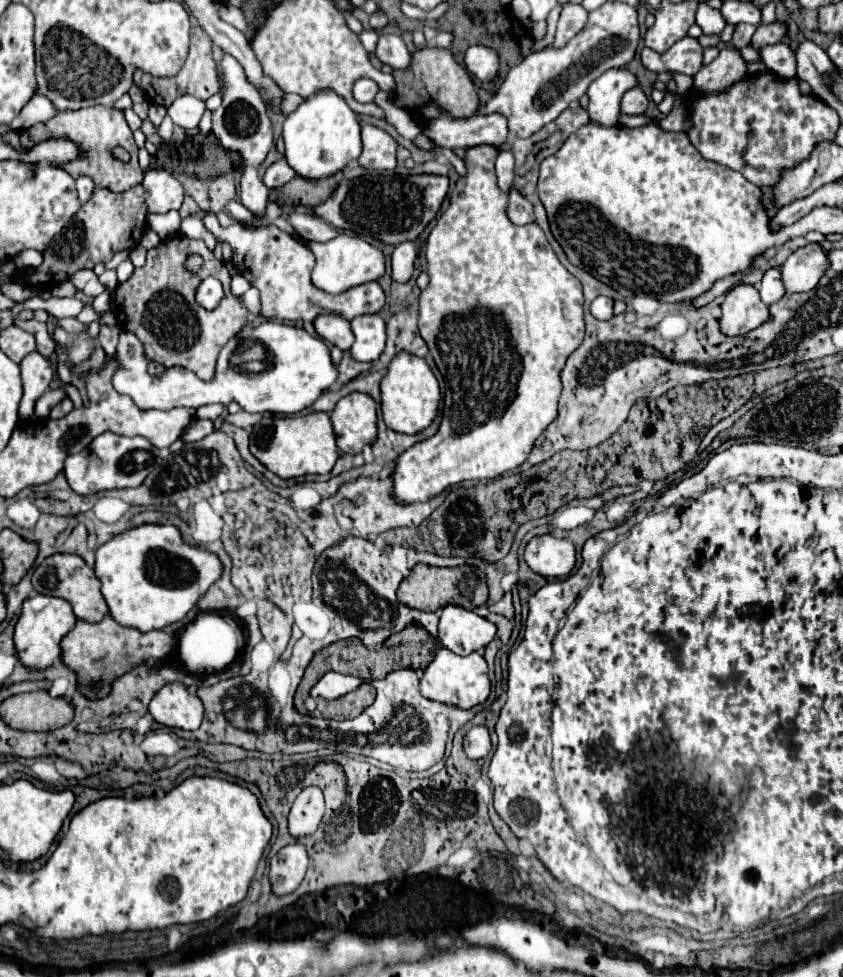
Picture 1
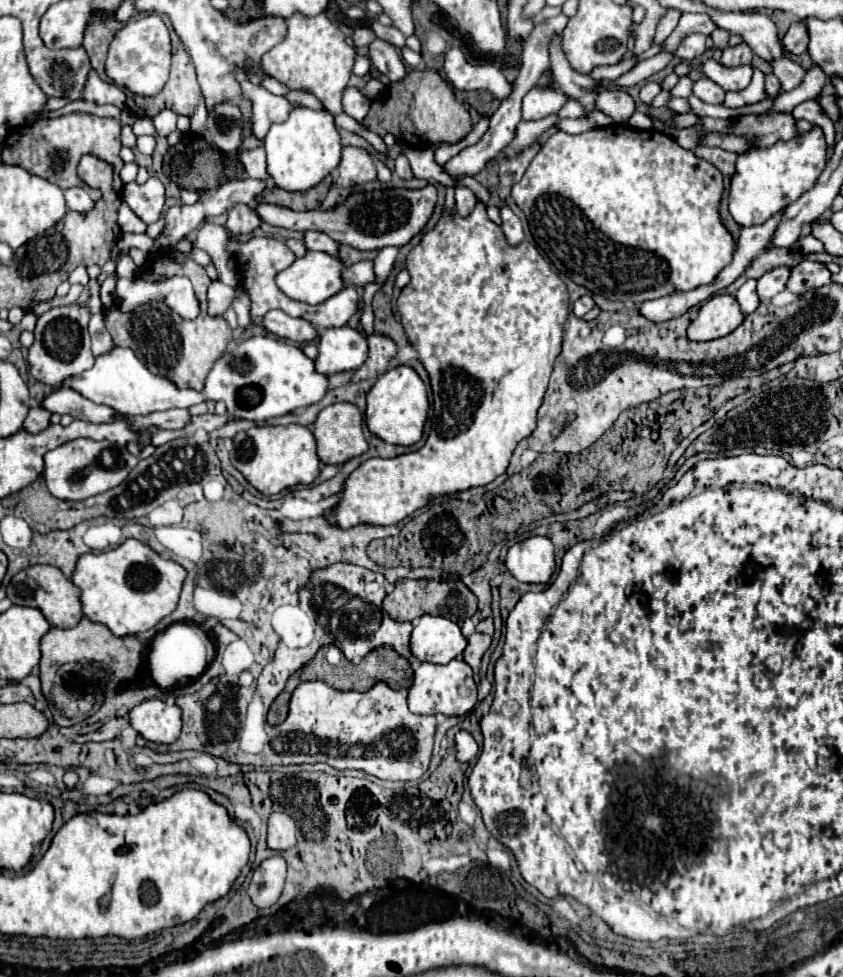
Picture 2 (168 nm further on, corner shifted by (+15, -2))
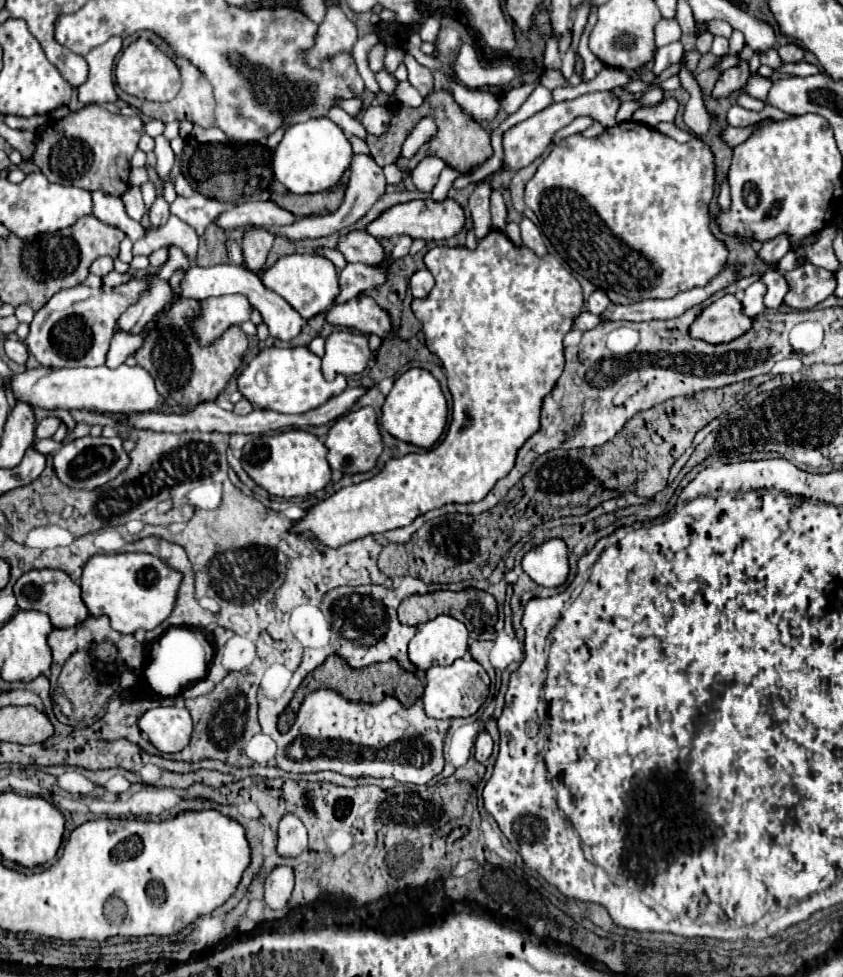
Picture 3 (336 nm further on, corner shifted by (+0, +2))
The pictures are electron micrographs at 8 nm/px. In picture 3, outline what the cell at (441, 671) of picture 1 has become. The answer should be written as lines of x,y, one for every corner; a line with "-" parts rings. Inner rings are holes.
462,657
448,667
436,665
426,671
426,689
422,701
428,717
436,717
436,719
470,717
476,715
476,711
482,707
482,703
488,697
488,691
490,691
490,677
480,667
480,663
476,663
470,657

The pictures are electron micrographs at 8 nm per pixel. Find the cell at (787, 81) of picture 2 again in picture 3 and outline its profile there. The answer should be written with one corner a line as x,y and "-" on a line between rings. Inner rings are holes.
768,49
764,55
760,55
760,61
764,65
768,65
768,67
774,67
774,69
780,69
784,65
784,61
780,59
780,55
778,55
776,49

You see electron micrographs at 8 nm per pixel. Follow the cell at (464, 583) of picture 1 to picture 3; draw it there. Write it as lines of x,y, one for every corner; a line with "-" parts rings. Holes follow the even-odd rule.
468,587
462,591
434,591
434,593
426,593
426,595
410,595
398,607
398,619
404,625
426,623
438,615
450,615
450,617
462,621
470,631
478,631
478,627
486,629
486,627
492,627
498,619
496,617
496,599
486,591

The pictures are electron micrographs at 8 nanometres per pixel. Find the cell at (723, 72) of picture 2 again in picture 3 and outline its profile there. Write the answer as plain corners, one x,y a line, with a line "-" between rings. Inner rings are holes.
752,73
750,79
748,79
746,85
744,85
744,91
746,91
750,97
754,97
754,99
766,101
770,87
772,87
770,77
762,77
762,75
758,75
758,73

